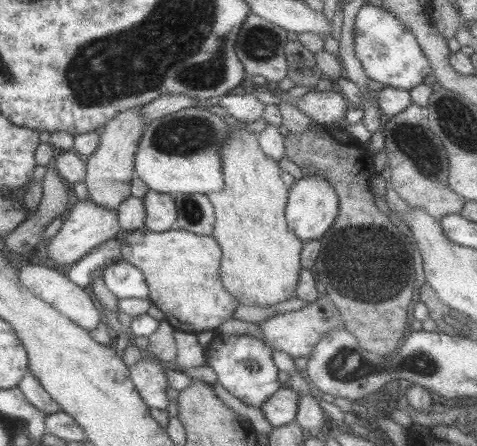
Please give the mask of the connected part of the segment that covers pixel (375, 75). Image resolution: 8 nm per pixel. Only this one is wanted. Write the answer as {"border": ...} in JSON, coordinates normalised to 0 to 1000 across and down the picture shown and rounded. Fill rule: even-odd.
{"border":[[[763,7],[751,22],[742,56],[744,123],[774,177],[809,193],[864,202],[885,188],[908,148],[889,121],[872,78],[818,25]]]}

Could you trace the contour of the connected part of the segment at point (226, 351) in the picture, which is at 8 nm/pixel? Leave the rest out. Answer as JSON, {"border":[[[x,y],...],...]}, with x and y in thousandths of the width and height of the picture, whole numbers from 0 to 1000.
{"border":[[[468,749],[461,762],[442,762],[428,776],[432,816],[444,821],[468,870],[499,897],[530,913],[545,913],[589,870],[583,823],[574,818],[568,780],[549,760],[522,749]]]}

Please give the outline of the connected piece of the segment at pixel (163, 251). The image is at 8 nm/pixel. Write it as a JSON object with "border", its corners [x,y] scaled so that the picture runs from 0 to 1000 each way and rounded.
{"border":[[[304,507],[298,513],[258,522],[254,529],[256,578],[268,592],[287,596],[300,612],[312,641],[312,673],[327,684],[367,740],[415,747],[459,735],[486,713],[503,673],[470,646],[463,626],[461,594],[465,583],[463,554],[444,527],[413,527],[382,513],[356,513],[323,520]]]}

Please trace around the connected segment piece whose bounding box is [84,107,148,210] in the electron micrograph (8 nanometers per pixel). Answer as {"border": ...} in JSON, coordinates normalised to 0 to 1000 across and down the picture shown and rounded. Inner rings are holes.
{"border":[[[298,240],[243,256],[243,262],[218,283],[208,332],[184,352],[182,395],[176,404],[184,419],[184,446],[210,462],[245,471],[252,455],[275,439],[275,408],[285,395],[281,359],[298,300],[310,283],[294,247]]]}

